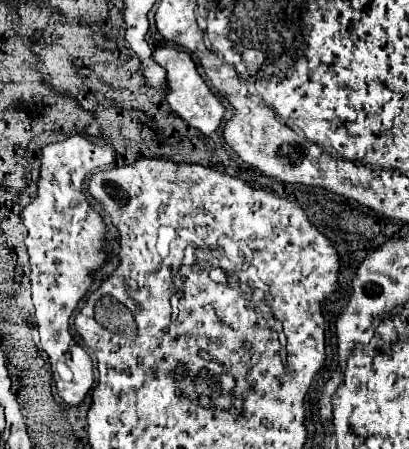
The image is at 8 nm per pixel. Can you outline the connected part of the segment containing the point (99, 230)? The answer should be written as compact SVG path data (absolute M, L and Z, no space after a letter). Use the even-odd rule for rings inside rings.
M70 136L64 142L48 144L42 150L42 168L38 180L36 200L22 210L22 222L28 228L26 248L30 254L30 282L32 300L36 306L36 324L40 332L40 344L50 360L50 372L56 382L58 396L68 406L78 406L92 388L92 360L88 352L70 334L70 316L78 302L90 290L96 268L100 270L110 252L104 252L106 224L100 214L90 206L84 196L84 180L96 168L114 162L114 150L110 146L92 144L84 136ZM60 374L68 374L62 378Z

